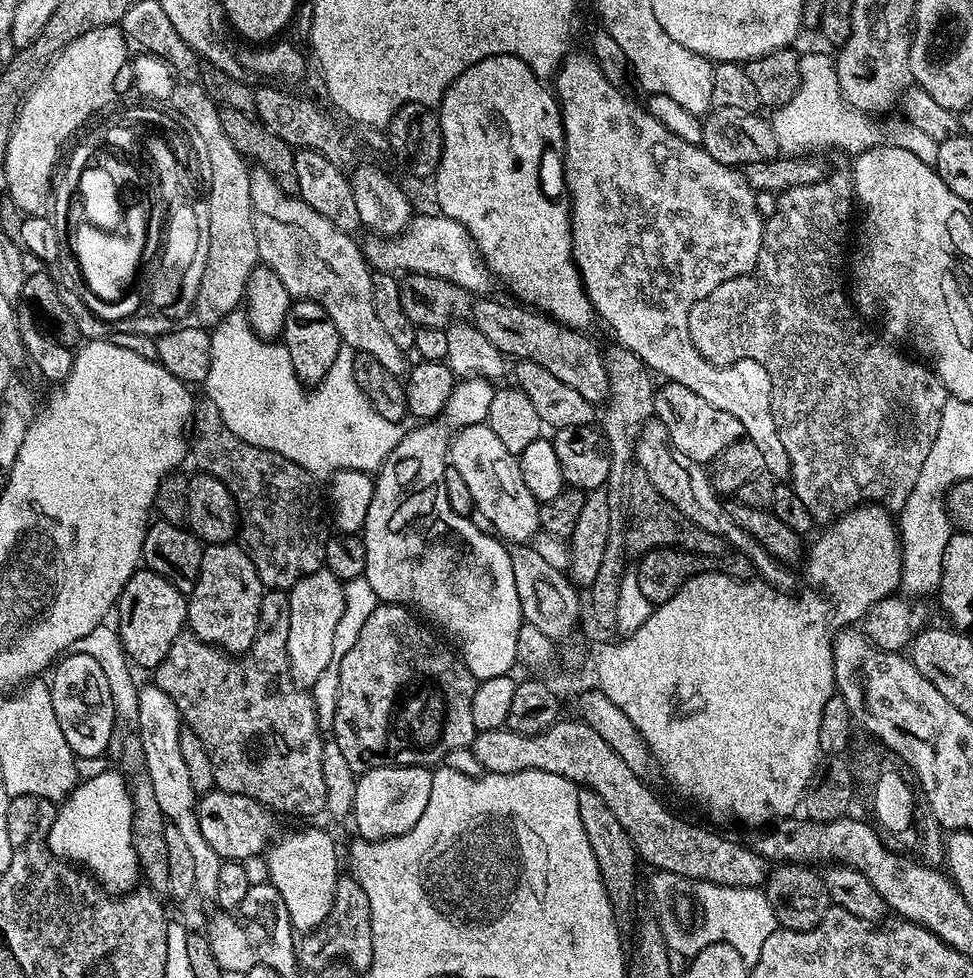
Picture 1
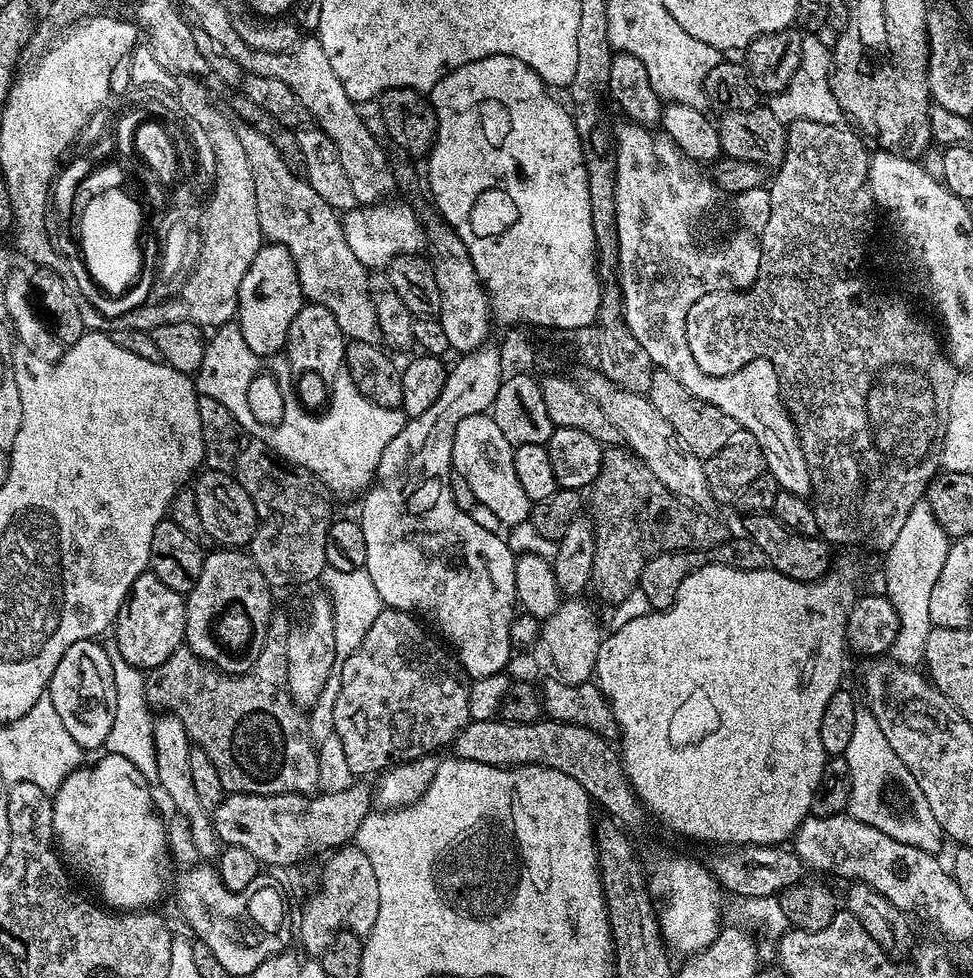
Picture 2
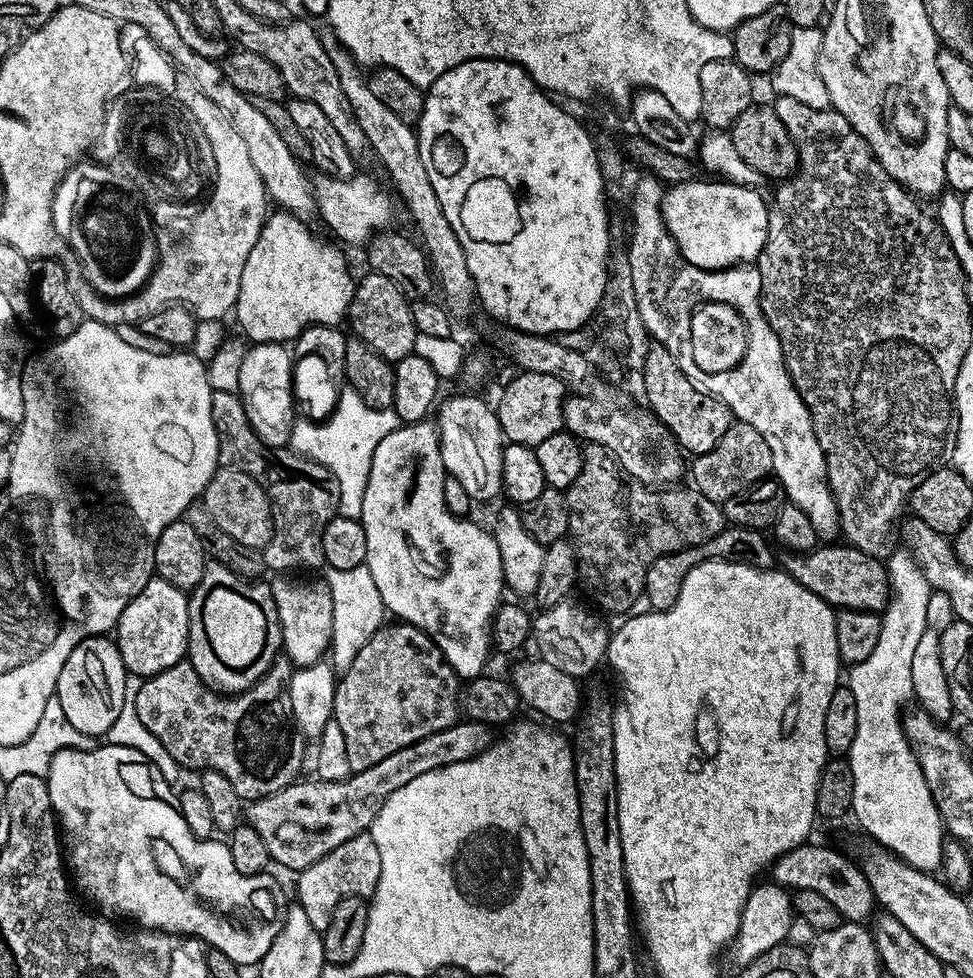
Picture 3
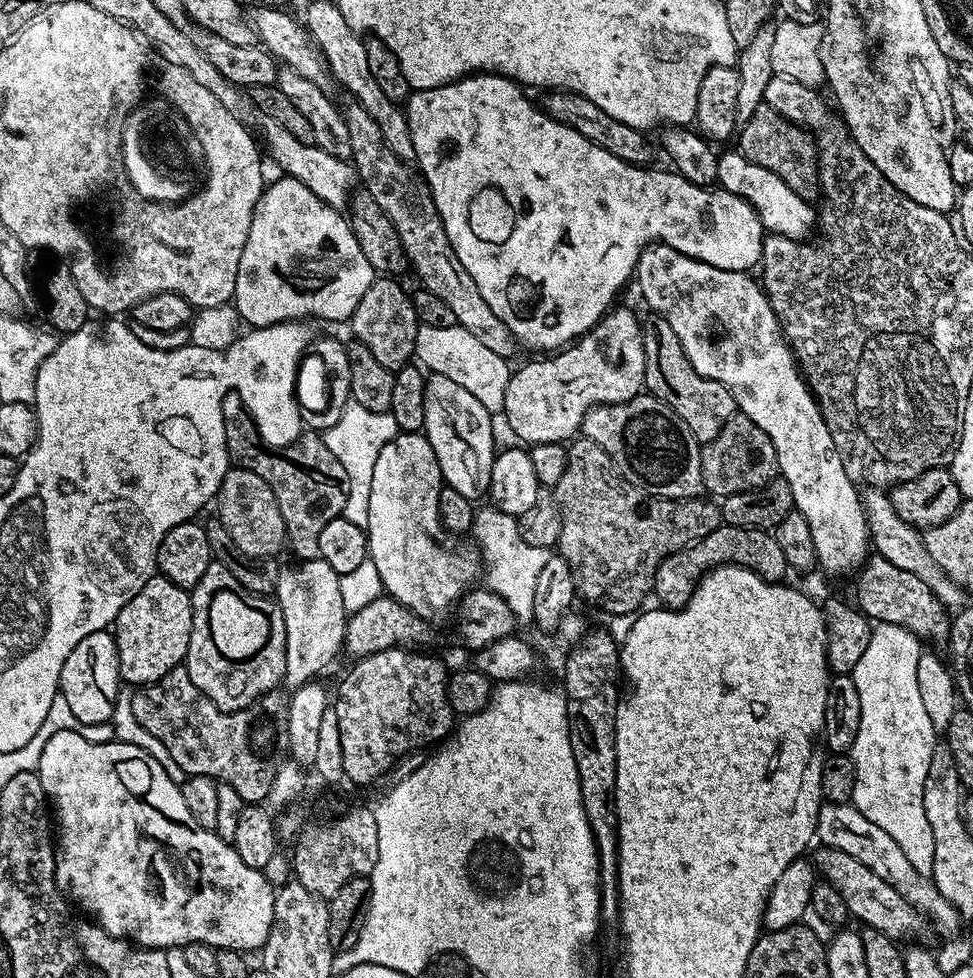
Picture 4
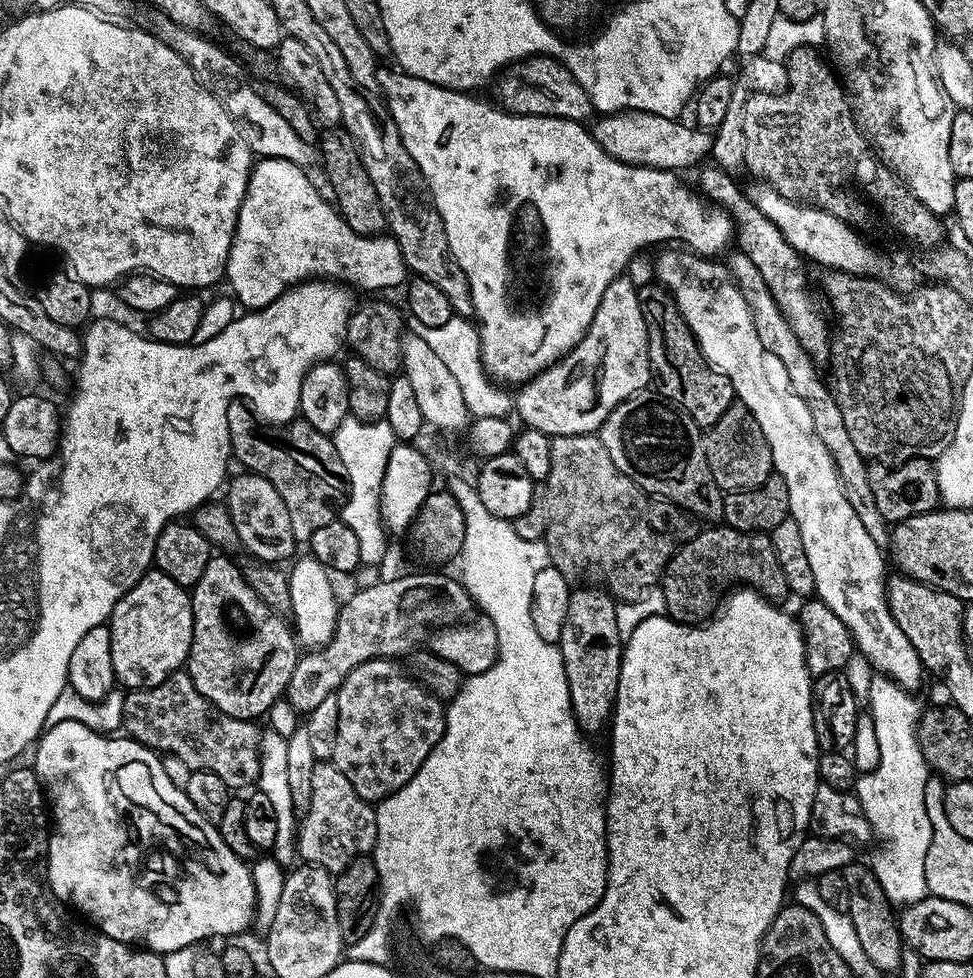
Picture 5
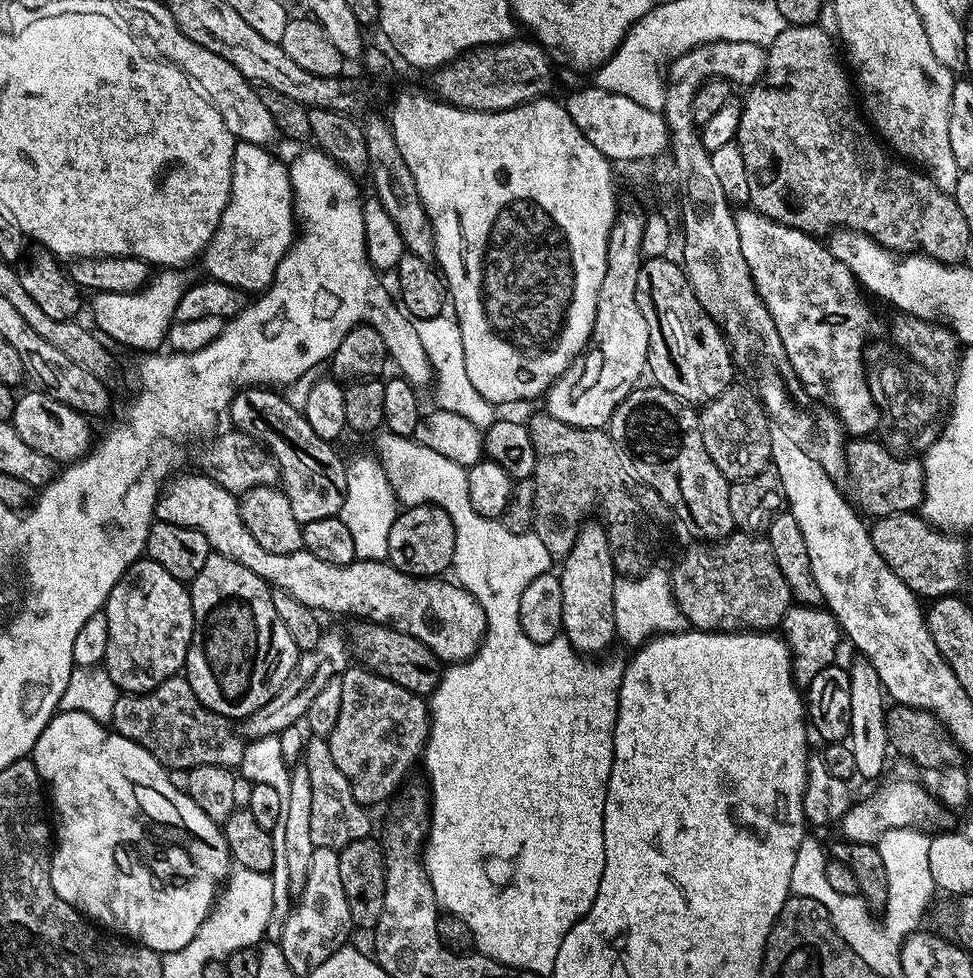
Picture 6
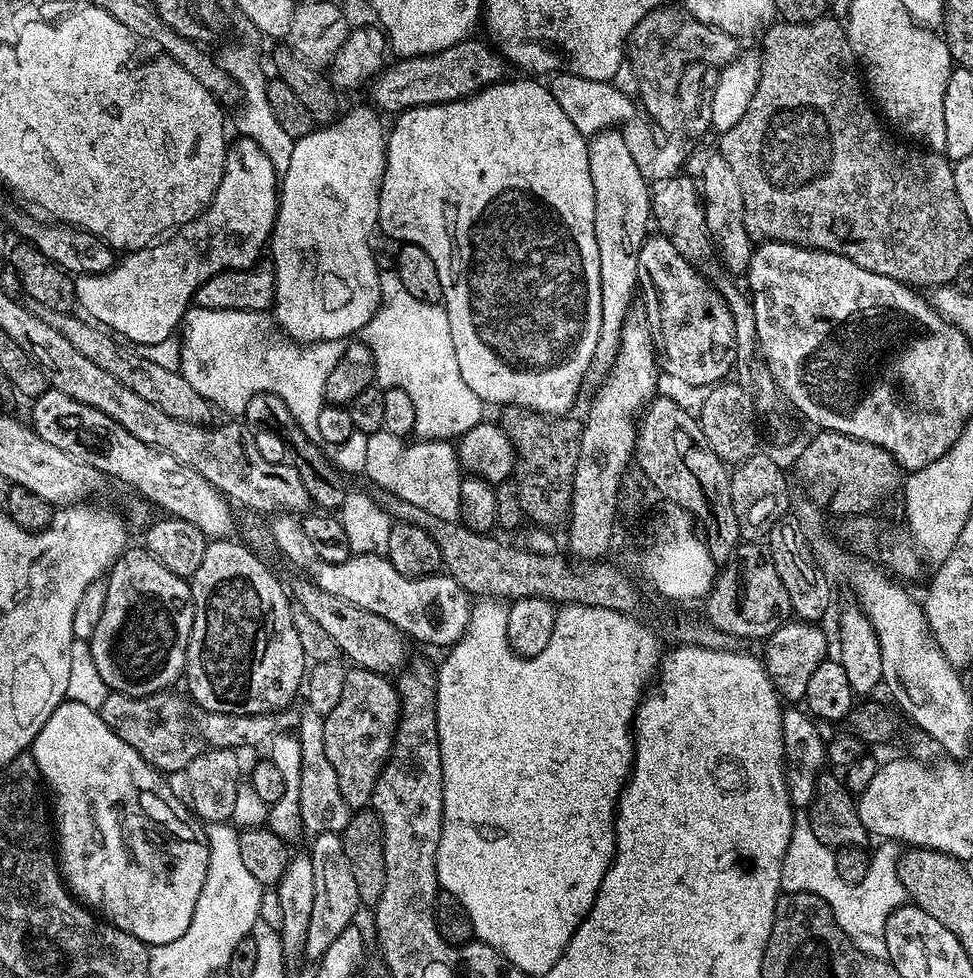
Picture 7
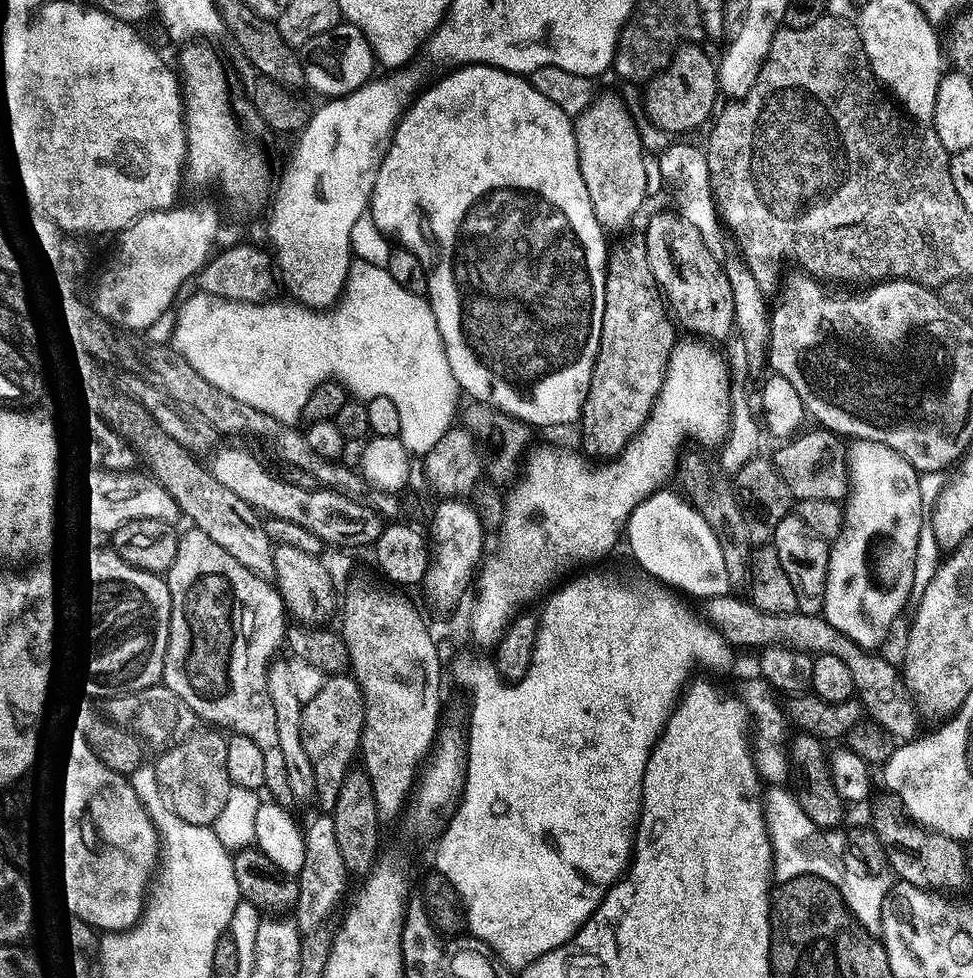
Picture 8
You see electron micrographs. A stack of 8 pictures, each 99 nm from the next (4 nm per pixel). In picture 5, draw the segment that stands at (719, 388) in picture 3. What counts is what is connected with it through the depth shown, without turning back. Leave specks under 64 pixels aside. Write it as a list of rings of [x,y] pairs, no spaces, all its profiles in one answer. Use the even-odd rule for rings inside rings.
[[[680,250],[684,252],[664,252],[656,260],[656,276],[661,285],[672,295],[672,300],[678,306],[680,317],[688,323],[688,328],[692,332],[692,337],[696,340],[696,344],[700,347],[700,353],[704,356],[705,362],[714,369],[715,372],[721,372],[722,375],[730,382],[730,386],[736,392],[736,400],[744,404],[751,414],[754,414],[755,421],[761,426],[762,432],[769,443],[770,450],[773,452],[773,466],[775,475],[782,477],[786,482],[786,490],[788,491],[788,510],[790,519],[798,522],[798,530],[802,534],[802,547],[806,550],[806,559],[810,562],[810,571],[814,573],[814,586],[816,587],[816,596],[826,602],[826,606],[830,606],[830,610],[834,610],[834,614],[838,614],[838,618],[842,618],[842,622],[846,622],[846,630],[852,632],[853,645],[876,667],[875,671],[879,675],[887,676],[896,684],[909,690],[916,690],[916,687],[923,682],[926,677],[926,669],[923,662],[918,658],[918,650],[914,650],[914,646],[910,642],[910,638],[902,632],[902,626],[898,626],[898,622],[894,622],[892,611],[888,605],[888,585],[886,583],[886,571],[884,572],[884,556],[885,553],[876,545],[874,538],[870,538],[866,526],[862,526],[862,522],[858,518],[858,514],[854,514],[854,506],[850,506],[850,502],[846,502],[846,494],[844,487],[840,481],[838,470],[834,466],[834,458],[830,458],[830,450],[826,450],[826,446],[822,446],[822,440],[819,438],[817,431],[814,430],[813,419],[810,416],[810,410],[803,405],[803,401],[795,395],[791,389],[783,387],[782,384],[787,383],[786,370],[783,369],[782,362],[779,361],[773,353],[763,346],[761,339],[758,338],[758,330],[754,328],[754,318],[750,312],[750,306],[746,304],[746,298],[742,296],[742,290],[736,285],[736,281],[732,279],[731,272],[723,263],[717,262],[712,258],[697,256],[688,250]]]

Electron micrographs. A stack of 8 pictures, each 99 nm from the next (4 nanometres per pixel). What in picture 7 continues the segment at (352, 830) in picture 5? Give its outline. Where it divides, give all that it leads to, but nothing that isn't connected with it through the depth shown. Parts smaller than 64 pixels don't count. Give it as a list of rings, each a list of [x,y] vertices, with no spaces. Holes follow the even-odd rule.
[[[305,707],[303,712],[300,716],[300,728],[298,727],[302,746],[301,822],[305,833],[317,836],[330,831],[329,826],[347,824],[353,809],[348,807],[346,798],[342,798],[342,790],[338,786],[338,774],[334,766],[330,766],[330,758],[326,758],[322,717],[309,707]]]

